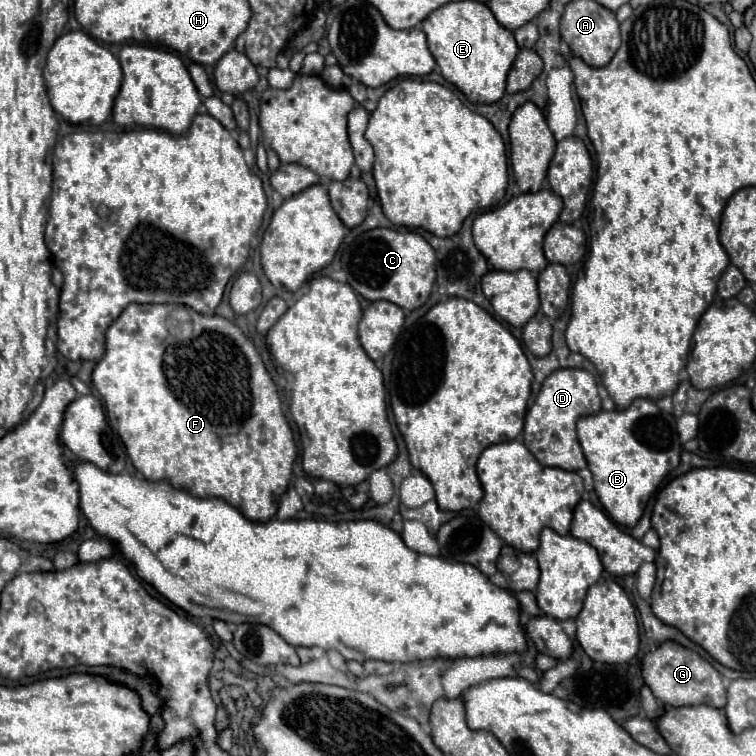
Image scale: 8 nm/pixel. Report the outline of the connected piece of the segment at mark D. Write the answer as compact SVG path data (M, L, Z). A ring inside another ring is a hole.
M556 369L544 379L534 405L526 413L524 445L542 465L560 467L566 471L580 471L587 464L578 443L576 421L584 415L594 415L598 411L600 397L596 389L596 379L584 369Z

